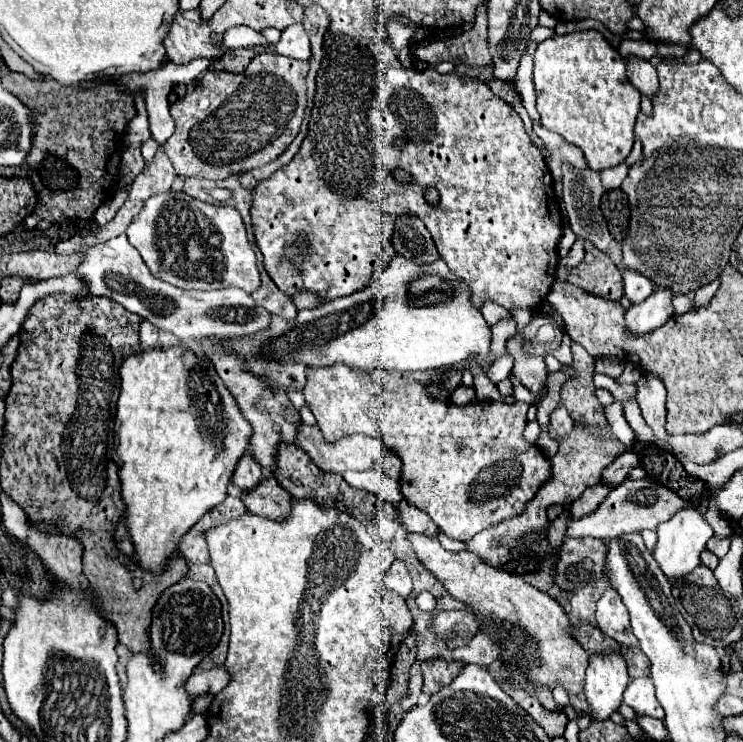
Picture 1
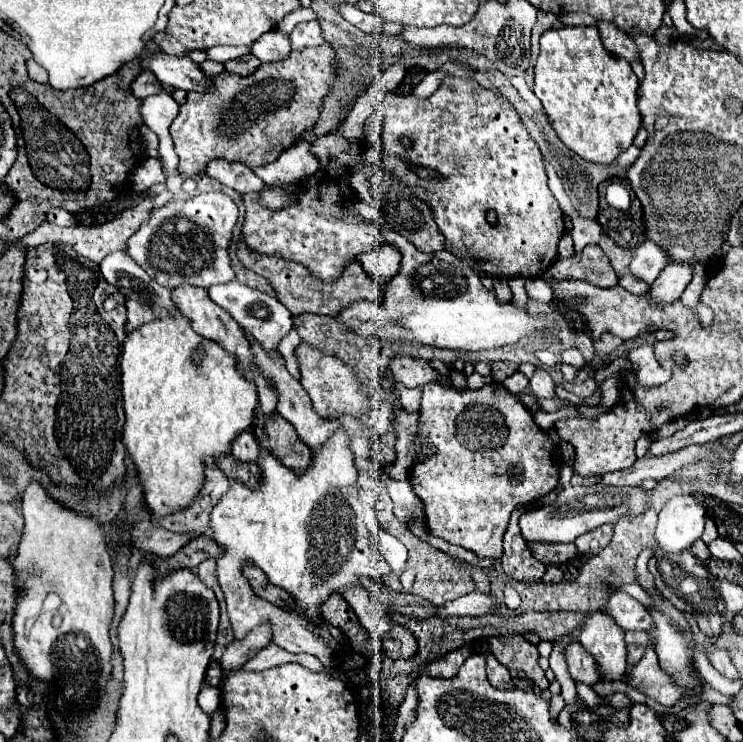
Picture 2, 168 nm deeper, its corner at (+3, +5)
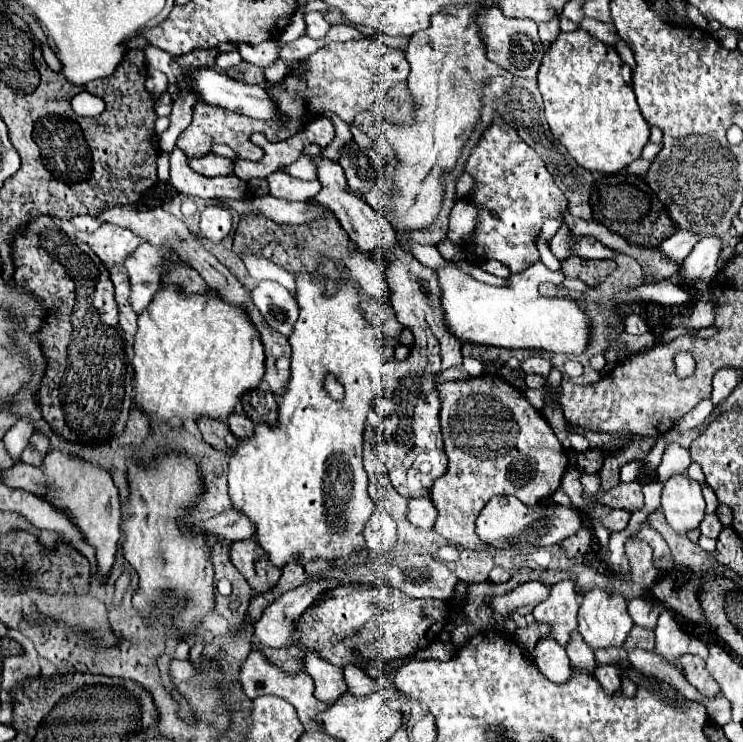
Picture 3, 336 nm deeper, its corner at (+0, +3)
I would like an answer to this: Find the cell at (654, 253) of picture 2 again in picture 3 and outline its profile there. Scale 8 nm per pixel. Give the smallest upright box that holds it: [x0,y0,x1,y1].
[660,230,700,262]

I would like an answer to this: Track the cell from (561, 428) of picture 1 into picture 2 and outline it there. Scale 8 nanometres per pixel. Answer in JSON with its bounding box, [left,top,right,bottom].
[529,366,557,398]

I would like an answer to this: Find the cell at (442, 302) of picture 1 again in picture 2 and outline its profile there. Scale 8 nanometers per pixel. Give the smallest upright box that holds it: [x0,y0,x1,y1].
[337,228,551,352]

